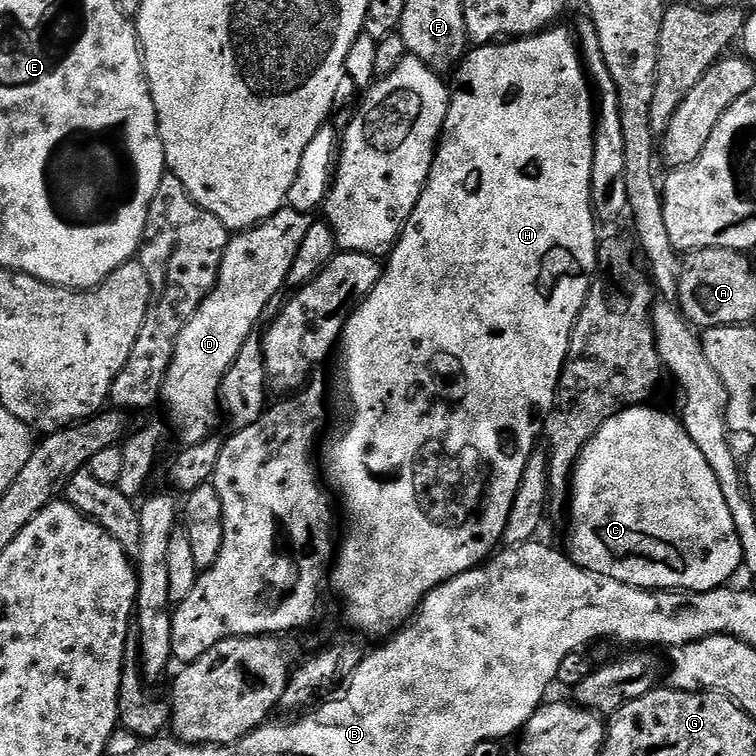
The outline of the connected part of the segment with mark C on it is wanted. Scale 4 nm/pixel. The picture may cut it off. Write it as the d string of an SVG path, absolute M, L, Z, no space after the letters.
M637 406L622 410L614 418L610 418L590 438L590 442L580 452L580 459L572 474L570 485L570 501L572 500L572 537L568 540L567 555L578 566L591 572L606 574L618 582L626 582L632 588L649 590L691 590L694 592L709 592L715 588L725 587L728 580L744 564L744 555L740 539L734 526L734 518L730 518L730 509L726 506L726 498L722 498L722 486L718 486L718 478L714 478L714 470L710 470L710 462L702 458L702 450L694 446L690 434L679 419L676 420L668 412L652 406Z

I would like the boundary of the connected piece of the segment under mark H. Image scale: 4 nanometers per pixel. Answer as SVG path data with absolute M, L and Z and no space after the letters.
M552 26L552 27L549 27L549 28L548 28L548 29L547 29L547 30L543 30L543 31L540 31L540 32L537 32L537 33L535 33L535 34L533 34L533 35L531 35L531 36L522 36L522 37L519 37L519 38L508 38L508 39L505 39L505 40L504 40L504 41L503 41L503 42L493 42L493 43L491 43L491 44L482 44L482 45L479 45L479 46L476 46L476 47L473 47L473 48L472 48L472 49L471 49L471 51L469 51L469 52L468 52L468 53L467 53L467 55L465 55L465 56L464 56L464 57L463 57L463 59L461 59L461 61L460 61L460 63L459 63L459 64L457 64L457 65L456 65L456 67L455 67L455 69L454 69L454 75L456 75L456 77L454 77L454 78L453 78L453 80L450 80L450 95L449 95L449 98L448 98L448 113L447 113L447 114L446 114L446 122L445 122L445 123L444 123L444 130L443 130L443 132L441 132L441 133L440 133L440 139L439 139L439 141L438 141L438 143L437 143L437 146L436 146L436 157L435 157L435 158L434 158L434 162L433 162L433 163L432 163L432 169L431 169L431 170L430 170L430 174L429 174L429 175L428 175L428 181L427 181L427 182L426 182L426 186L425 186L425 187L424 187L424 189L423 189L423 190L422 190L422 194L421 194L421 195L420 195L420 197L419 197L419 198L418 198L418 202L417 202L417 203L416 203L416 205L415 205L415 206L414 206L414 210L413 210L413 211L412 211L412 213L411 213L411 214L410 214L410 218L409 218L409 219L408 219L408 220L407 220L407 222L406 222L406 223L405 223L405 224L404 224L404 228L403 228L403 229L402 229L402 231L400 231L400 239L399 239L399 240L397 240L397 241L396 241L396 243L395 243L395 245L394 245L394 247L393 247L393 248L392 248L392 249L391 249L391 252L390 252L390 255L392 255L392 257L390 257L390 258L389 258L389 260L388 260L388 264L387 264L387 260L386 260L386 263L385 263L385 264L384 264L384 265L383 265L383 268L382 268L382 271L381 271L381 274L380 274L380 280L379 280L379 282L377 282L377 284L376 284L376 285L375 285L375 286L374 286L374 290L370 290L370 294L369 294L369 295L368 295L368 297L367 297L367 298L366 298L366 299L365 299L365 300L362 300L362 301L360 301L360 305L359 305L359 306L357 306L357 308L356 308L356 311L355 311L355 312L353 312L353 314L352 314L352 317L351 317L351 318L350 318L350 319L349 319L349 320L348 320L348 321L347 321L347 322L346 322L346 326L345 326L345 327L344 327L344 334L343 334L343 337L342 337L342 348L343 348L343 344L344 344L344 384L345 384L345 386L346 386L346 387L348 387L348 400L349 400L349 402L350 402L350 403L352 403L352 412L353 412L353 416L352 416L352 425L350 425L350 426L349 426L349 428L348 428L348 429L346 429L346 430L345 430L345 432L344 432L344 436L340 436L340 437L338 437L338 438L337 438L337 440L336 440L336 441L334 441L334 442L333 442L333 444L332 444L332 445L330 445L330 446L329 446L329 448L328 448L328 453L326 453L326 454L325 454L325 456L324 456L324 453L323 453L323 456L322 456L322 468L323 468L323 471L324 471L324 472L325 472L325 473L326 473L326 480L327 480L327 483L328 483L328 480L329 480L329 482L330 482L330 483L332 483L332 484L333 484L333 486L334 486L334 487L336 487L336 488L337 488L337 490L338 490L338 491L340 491L340 496L341 496L341 498L342 498L342 499L344 499L344 512L345 512L345 514L346 514L346 515L348 515L348 537L346 537L346 538L345 538L345 540L344 540L344 545L342 545L342 546L341 546L341 548L340 548L340 545L339 545L339 548L338 548L338 551L337 551L337 552L336 552L336 553L335 553L335 556L334 556L334 564L335 564L335 567L333 567L333 568L332 568L332 569L331 569L331 572L330 572L330 580L331 580L331 583L333 583L333 582L334 582L334 583L336 583L336 592L337 592L337 594L338 594L338 595L340 595L340 596L341 596L341 598L342 598L342 599L344 599L344 616L345 616L345 618L346 618L346 619L348 619L348 620L349 620L349 622L350 622L350 623L352 623L352 624L353 624L353 626L351 626L351 627L352 627L352 628L353 628L353 629L355 629L355 631L356 631L356 632L357 632L357 633L360 633L360 634L367 634L367 633L366 633L366 632L369 632L369 634L370 634L370 635L372 635L372 636L380 636L380 637L379 637L379 638L388 638L388 637L391 637L391 636L392 636L392 635L393 635L393 633L395 633L395 632L396 632L396 631L397 631L397 629L399 629L399 628L400 628L400 627L401 627L401 625L403 625L403 624L404 624L404 623L405 623L405 622L408 622L408 621L411 621L411 619L412 619L412 617L413 617L413 616L415 616L415 615L416 615L416 613L417 613L417 611L418 611L418 609L419 609L419 606L420 606L420 604L421 604L421 603L422 603L422 602L423 602L423 600L424 600L424 599L425 599L425 598L426 598L426 597L428 597L428 596L429 596L429 594L431 594L431 593L432 593L432 591L433 591L433 590L434 590L434 589L435 589L435 588L437 588L437 587L438 587L438 586L442 586L442 585L443 585L443 584L445 584L445 583L446 583L446 582L447 582L447 580L452 580L452 579L453 579L453 578L454 578L454 577L455 577L455 576L457 576L457 575L458 575L458 574L462 574L462 573L463 573L463 572L469 572L469 570L471 570L471 568L479 568L479 567L480 567L480 565L481 565L481 564L483 564L483 563L484 563L484 561L485 561L485 560L487 560L487 559L489 559L489 557L491 557L491 556L492 556L492 555L493 555L493 553L495 553L495 552L496 552L496 551L497 551L497 548L498 548L498 545L499 545L499 544L500 544L500 543L501 543L501 541L503 541L503 539L504 539L504 531L505 531L505 530L506 530L506 522L507 522L507 519L508 519L508 518L510 518L510 510L511 510L511 504L512 504L512 503L513 503L513 502L514 502L514 498L515 498L515 495L516 495L516 494L518 494L518 488L519 488L519 484L520 484L520 483L521 483L521 482L522 482L522 476L523 476L523 471L524 471L524 470L526 470L526 464L527 464L527 462L528 462L528 460L529 460L529 458L530 458L530 457L531 457L531 456L532 456L532 454L533 454L533 453L534 453L534 449L535 449L535 448L536 448L536 447L537 447L537 446L535 446L535 444L536 444L536 439L537 439L537 440L538 440L538 441L539 441L539 440L540 440L540 439L541 439L541 436L542 436L542 421L543 421L543 420L544 420L544 419L545 419L545 417L547 417L547 415L548 415L548 413L549 413L549 412L551 412L551 410L552 410L552 408L553 408L553 407L554 407L554 406L555 406L555 405L556 405L556 387L558 387L558 385L559 385L559 384L560 384L560 375L561 375L561 374L563 374L563 372L564 372L564 364L565 364L565 363L566 363L566 361L568 361L568 347L569 347L569 346L570 346L570 338L571 338L571 337L572 337L572 331L573 331L573 330L574 330L574 326L575 326L575 325L576 325L576 319L577 319L577 318L578 318L578 314L579 314L579 313L580 313L580 311L581 311L581 310L582 310L582 306L583 306L583 305L584 305L584 303L585 303L585 302L586 302L586 298L587 298L587 297L588 297L588 291L589 291L589 290L590 290L590 286L591 286L591 285L592 285L592 278L593 278L593 276L595 276L595 275L596 275L596 250L597 250L597 247L598 247L598 235L597 235L597 236L596 236L596 227L598 227L598 221L597 221L597 219L596 219L596 217L595 217L595 215L594 215L594 213L593 213L593 211L592 211L592 163L593 163L593 162L594 162L594 138L593 138L593 137L592 137L592 135L593 135L593 134L594 134L594 92L593 92L593 89L592 89L592 88L591 88L591 87L590 87L590 81L589 81L589 79L588 79L588 77L587 77L587 75L586 75L586 73L585 73L585 70L584 70L584 65L583 65L583 63L582 63L582 61L581 61L581 58L580 58L580 54L579 54L579 51L578 51L578 44L577 44L577 41L576 41L576 40L575 40L575 39L574 39L574 36L573 36L573 33L572 33L572 32L571 32L571 31L569 31L569 29L568 29L568 32L567 32L567 30L566 30L566 29L564 29L564 28L556 28L556 27L557 27L557 26Z

